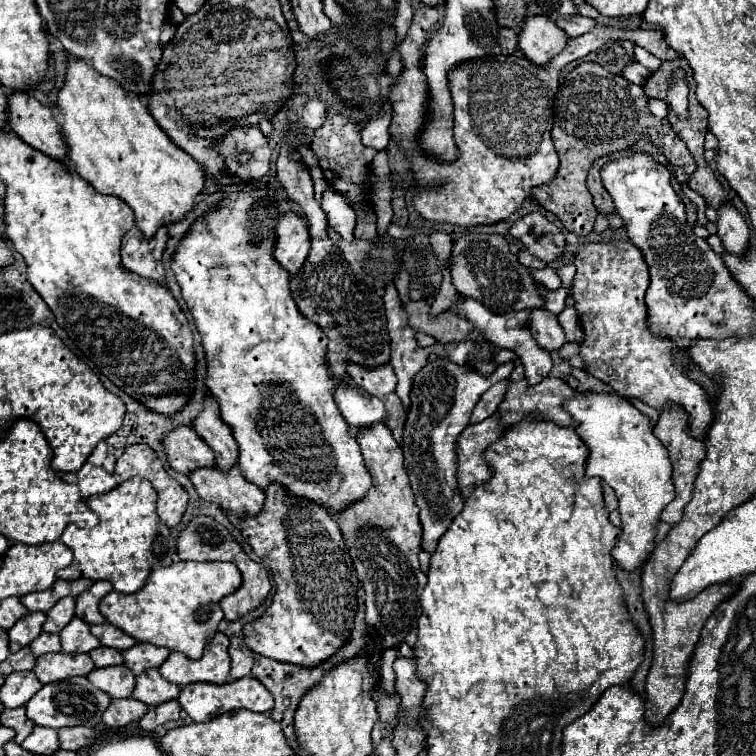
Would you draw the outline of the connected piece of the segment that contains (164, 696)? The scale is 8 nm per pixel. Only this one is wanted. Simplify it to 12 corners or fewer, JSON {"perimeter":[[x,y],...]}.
{"perimeter":[[156,668],[136,678],[132,698],[154,708],[176,700],[180,686]]}

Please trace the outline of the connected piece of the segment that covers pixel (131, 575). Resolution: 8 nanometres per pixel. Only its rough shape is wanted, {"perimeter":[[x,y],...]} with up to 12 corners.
{"perimeter":[[130,478],[90,498],[100,526],[66,526],[78,566],[58,578],[144,586],[176,538],[156,514],[156,490]]}

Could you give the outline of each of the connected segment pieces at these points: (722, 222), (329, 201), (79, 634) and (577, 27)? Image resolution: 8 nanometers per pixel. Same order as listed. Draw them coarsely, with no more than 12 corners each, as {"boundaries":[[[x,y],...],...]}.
{"boundaries":[[[734,206],[718,210],[724,250],[744,256],[750,228]],[[330,186],[322,208],[330,226],[352,242],[356,214]],[[72,618],[60,632],[64,652],[92,652],[100,640]],[[586,16],[560,18],[556,22],[570,38],[582,36],[596,26]]]}

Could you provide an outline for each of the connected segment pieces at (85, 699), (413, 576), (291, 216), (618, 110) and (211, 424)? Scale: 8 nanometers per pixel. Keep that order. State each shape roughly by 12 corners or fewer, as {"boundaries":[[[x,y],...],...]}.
{"boundaries":[[[88,678],[46,684],[26,704],[38,726],[98,726],[110,696]],[[384,424],[356,438],[372,488],[336,514],[368,634],[400,646],[422,616],[422,526]],[[294,212],[276,226],[274,260],[294,278],[310,236]],[[594,62],[556,94],[558,178],[534,200],[568,232],[596,222],[594,160],[642,136],[680,184],[696,170],[642,86]],[[206,396],[194,430],[216,452],[216,466],[228,472],[238,464],[238,444]]]}

